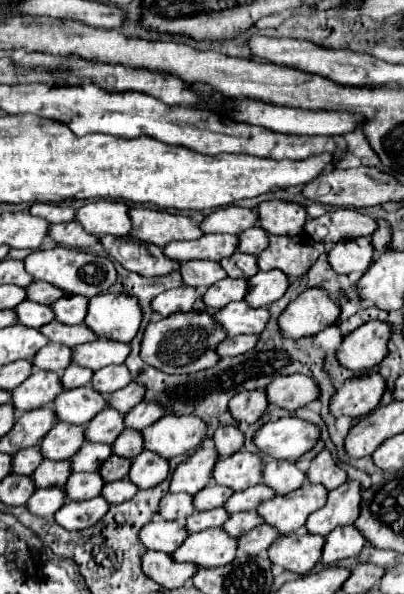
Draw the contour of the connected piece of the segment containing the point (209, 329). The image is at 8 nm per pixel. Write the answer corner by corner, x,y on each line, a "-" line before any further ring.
171,313
155,323
149,323
141,343
141,357
147,365
163,373
197,373
219,363
217,345
227,339
227,331
215,321
211,313

